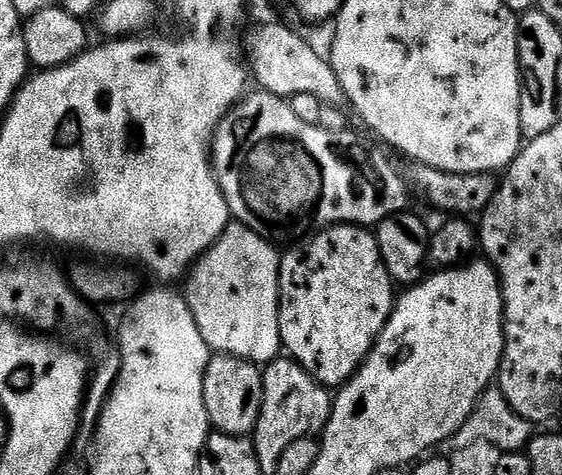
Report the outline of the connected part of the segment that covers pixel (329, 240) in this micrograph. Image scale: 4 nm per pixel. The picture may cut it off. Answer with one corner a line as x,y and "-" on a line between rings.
353,224
331,226
311,235
302,243
306,242
307,244
292,249
287,256
285,253
280,260
280,338
289,359
297,360
301,368
312,374
312,378
334,390
354,377
355,372
366,361
366,355
372,350
394,309
396,285
382,261
377,235
365,227

